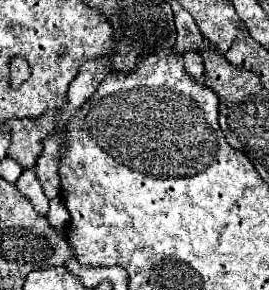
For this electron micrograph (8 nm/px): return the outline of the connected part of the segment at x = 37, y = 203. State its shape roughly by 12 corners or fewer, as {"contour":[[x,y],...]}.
{"contour":[[24,171],[16,187],[30,199],[36,211],[48,213],[44,195],[34,171]]}

